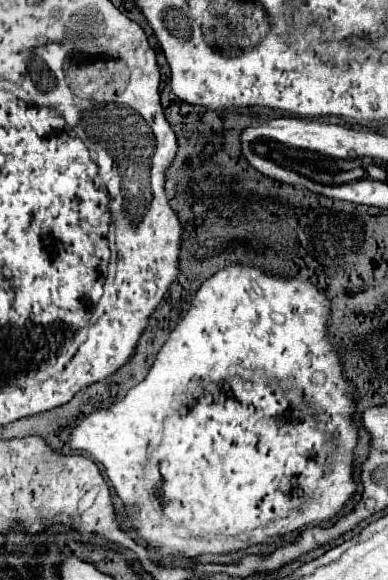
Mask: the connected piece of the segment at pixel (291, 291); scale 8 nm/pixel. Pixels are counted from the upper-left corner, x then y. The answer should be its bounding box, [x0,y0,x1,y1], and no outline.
[70,266,358,560]

